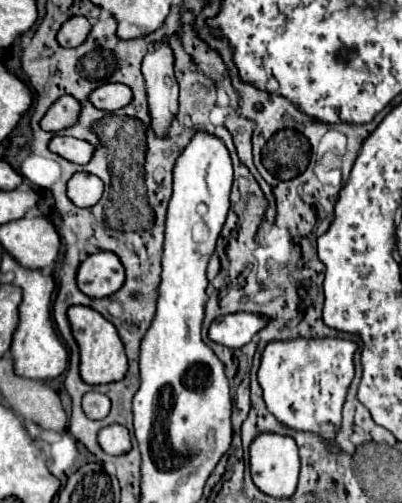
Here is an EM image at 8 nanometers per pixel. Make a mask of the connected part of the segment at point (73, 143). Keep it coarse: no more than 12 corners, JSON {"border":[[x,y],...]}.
{"border":[[54,136],[48,148],[74,164],[88,164],[90,142]]}

